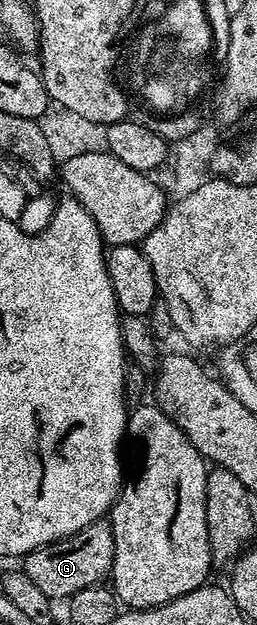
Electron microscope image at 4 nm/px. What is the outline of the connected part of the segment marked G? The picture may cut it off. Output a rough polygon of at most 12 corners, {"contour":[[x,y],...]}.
{"contour":[[108,520],[22,558],[49,600],[67,600],[111,575]]}

